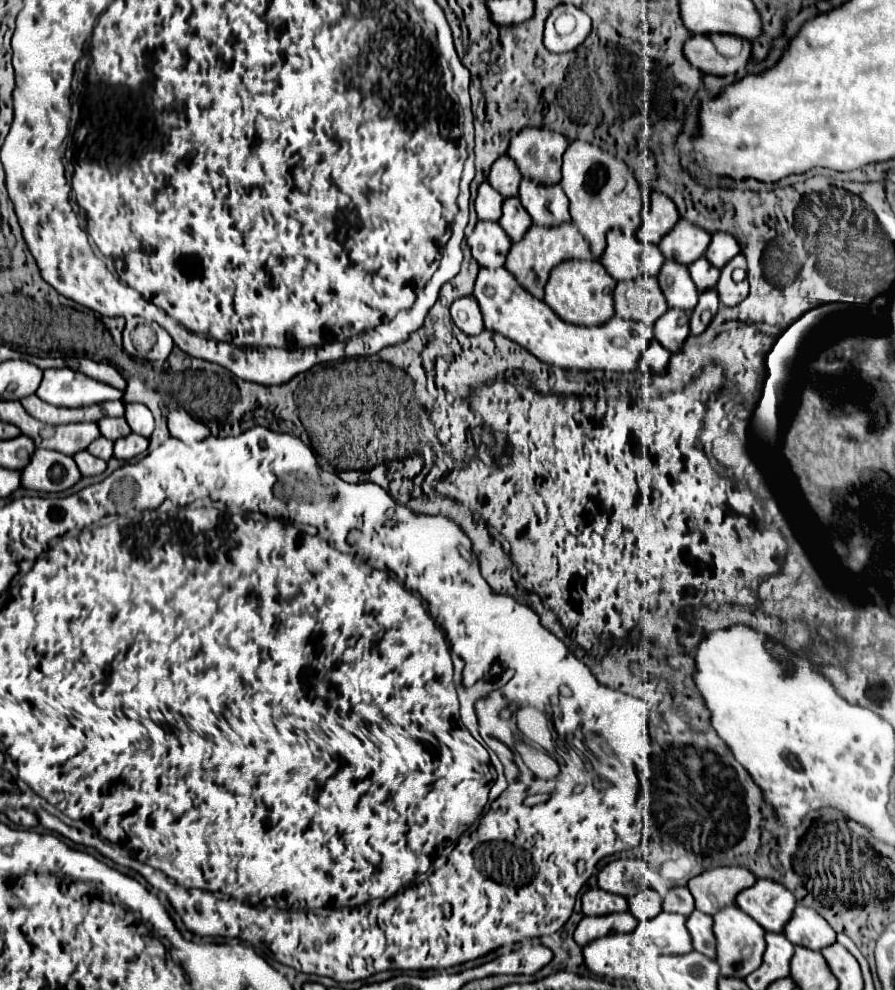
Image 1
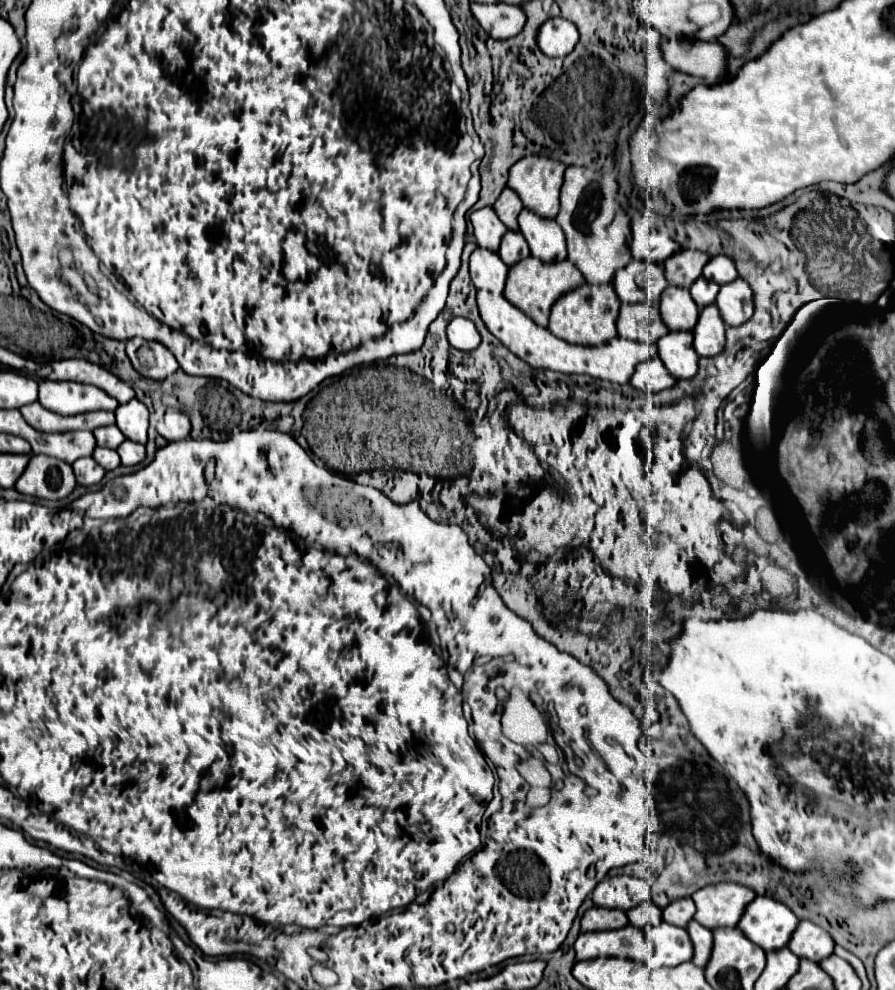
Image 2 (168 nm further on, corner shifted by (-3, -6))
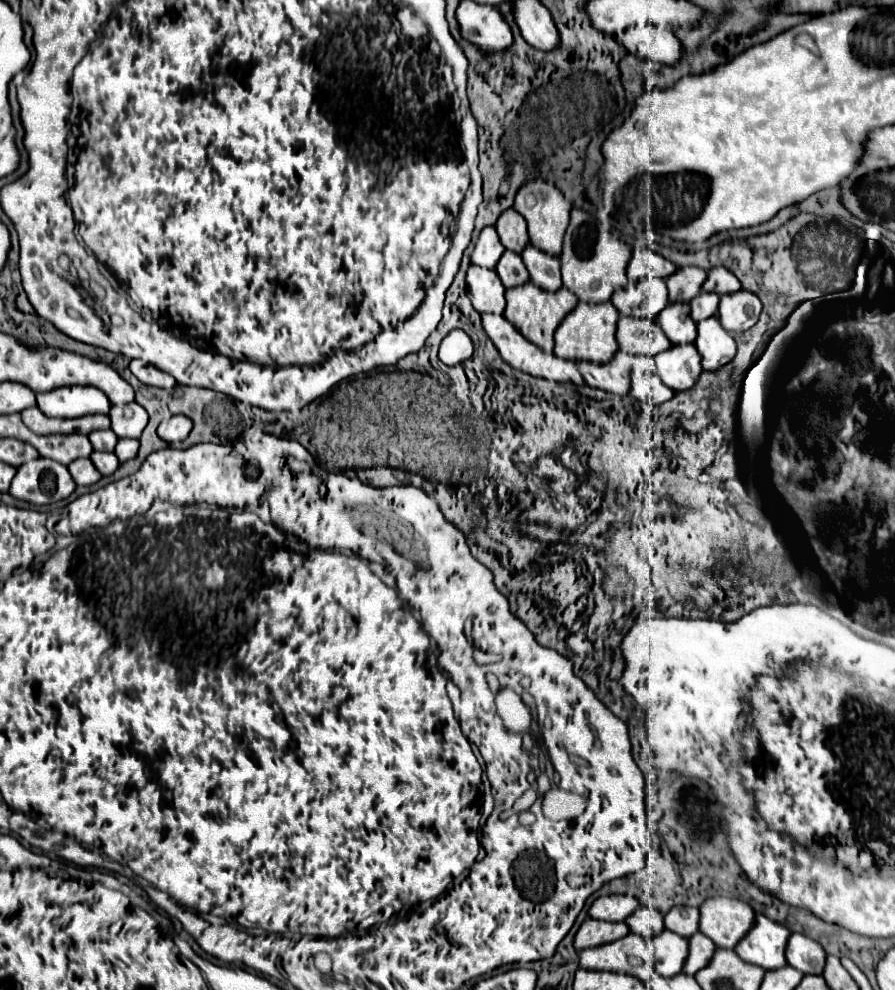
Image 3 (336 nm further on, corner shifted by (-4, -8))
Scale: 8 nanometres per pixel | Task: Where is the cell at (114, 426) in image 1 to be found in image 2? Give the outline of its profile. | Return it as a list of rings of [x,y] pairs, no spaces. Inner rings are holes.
[[[111,425],[111,427],[99,427],[99,429],[93,431],[93,435],[97,439],[97,445],[111,447],[111,449],[117,449],[125,441],[123,433],[119,433],[119,427],[115,427],[115,425]]]

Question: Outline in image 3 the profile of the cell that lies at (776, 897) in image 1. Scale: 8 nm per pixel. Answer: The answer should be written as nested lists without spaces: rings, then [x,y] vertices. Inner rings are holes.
[[[756,915],[756,923],[752,931],[736,945],[734,951],[742,961],[758,965],[764,971],[774,971],[786,965],[784,949],[788,937],[790,931],[784,925],[764,915]]]

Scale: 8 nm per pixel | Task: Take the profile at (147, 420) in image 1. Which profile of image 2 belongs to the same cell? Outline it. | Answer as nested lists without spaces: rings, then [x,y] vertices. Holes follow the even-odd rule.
[[[131,399],[129,403],[119,405],[115,409],[115,417],[117,417],[117,427],[121,429],[121,433],[127,439],[137,441],[141,445],[147,443],[149,411],[147,411],[147,407],[139,399]]]

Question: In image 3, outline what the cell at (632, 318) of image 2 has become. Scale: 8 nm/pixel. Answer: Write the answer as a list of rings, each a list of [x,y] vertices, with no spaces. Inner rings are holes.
[[[620,317],[618,319],[618,333],[616,333],[620,351],[630,355],[648,355],[654,357],[660,351],[672,347],[664,331],[656,321],[648,319],[632,319]]]

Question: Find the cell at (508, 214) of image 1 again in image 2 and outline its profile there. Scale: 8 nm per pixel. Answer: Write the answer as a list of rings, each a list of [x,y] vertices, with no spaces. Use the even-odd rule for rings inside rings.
[[[507,231],[503,235],[501,247],[499,247],[499,257],[511,267],[517,261],[525,259],[527,255],[529,255],[529,249],[527,249],[527,241],[523,241],[523,233],[519,233],[519,231]]]

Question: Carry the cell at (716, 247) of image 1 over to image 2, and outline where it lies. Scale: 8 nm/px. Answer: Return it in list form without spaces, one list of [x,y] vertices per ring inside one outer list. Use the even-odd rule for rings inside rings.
[[[715,255],[709,259],[709,263],[703,269],[703,277],[709,281],[715,281],[719,285],[731,283],[733,279],[737,279],[737,269],[731,257],[727,255]]]

